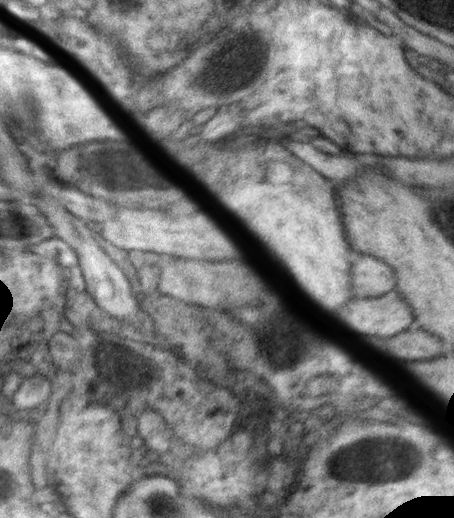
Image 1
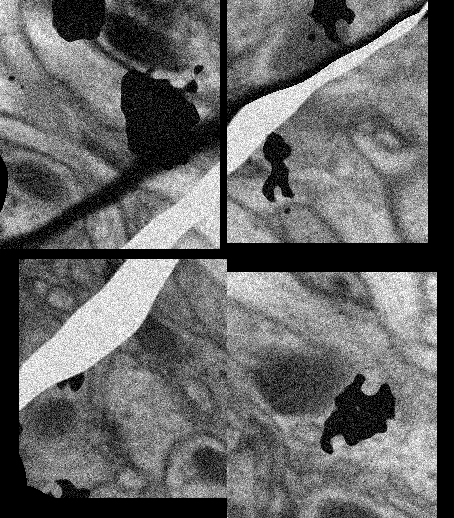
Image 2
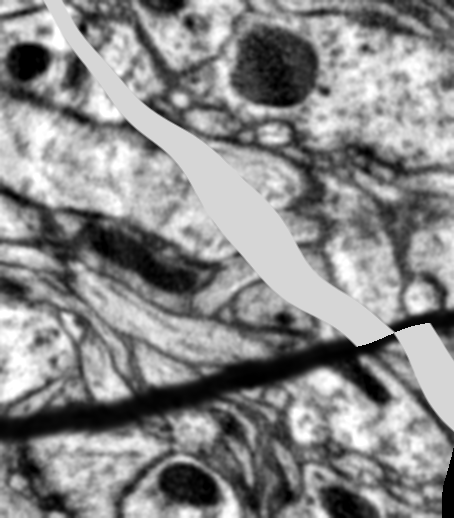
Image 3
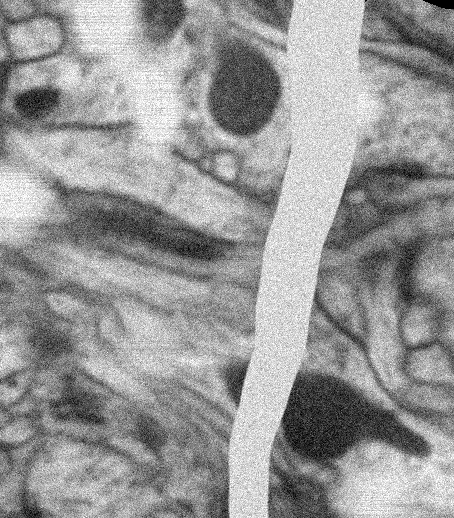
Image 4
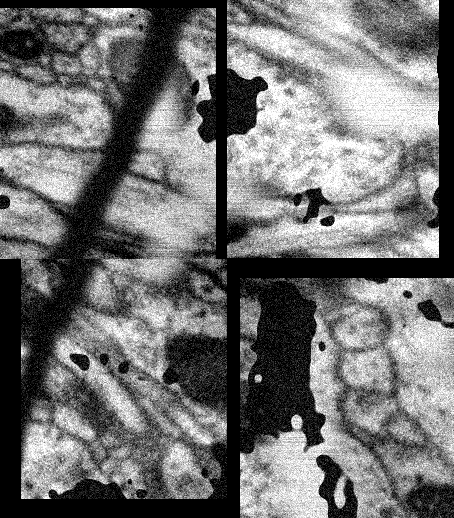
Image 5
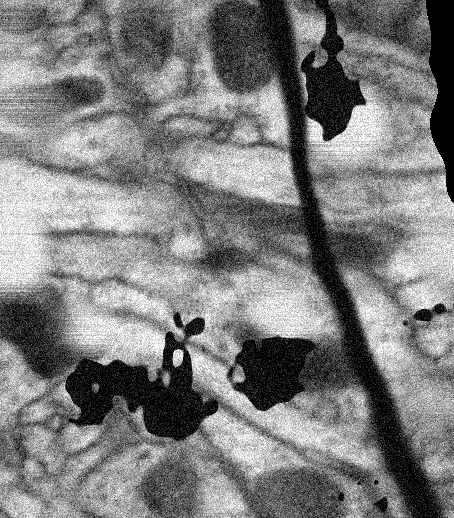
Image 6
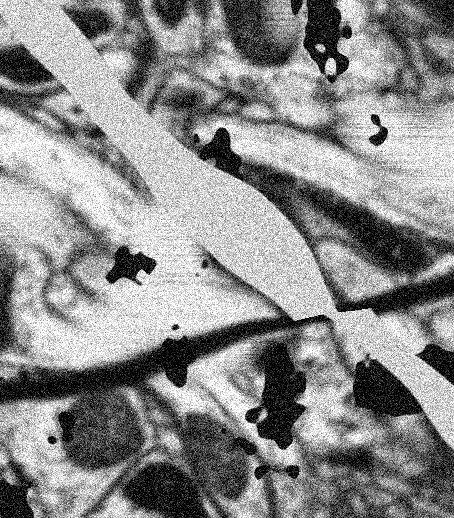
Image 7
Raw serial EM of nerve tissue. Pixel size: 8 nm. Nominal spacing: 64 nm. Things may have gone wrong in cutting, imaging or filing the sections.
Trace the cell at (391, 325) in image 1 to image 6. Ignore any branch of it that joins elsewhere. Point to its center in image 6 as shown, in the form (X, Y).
(438, 294)

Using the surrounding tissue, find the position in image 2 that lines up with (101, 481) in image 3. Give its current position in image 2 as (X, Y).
(156, 450)

